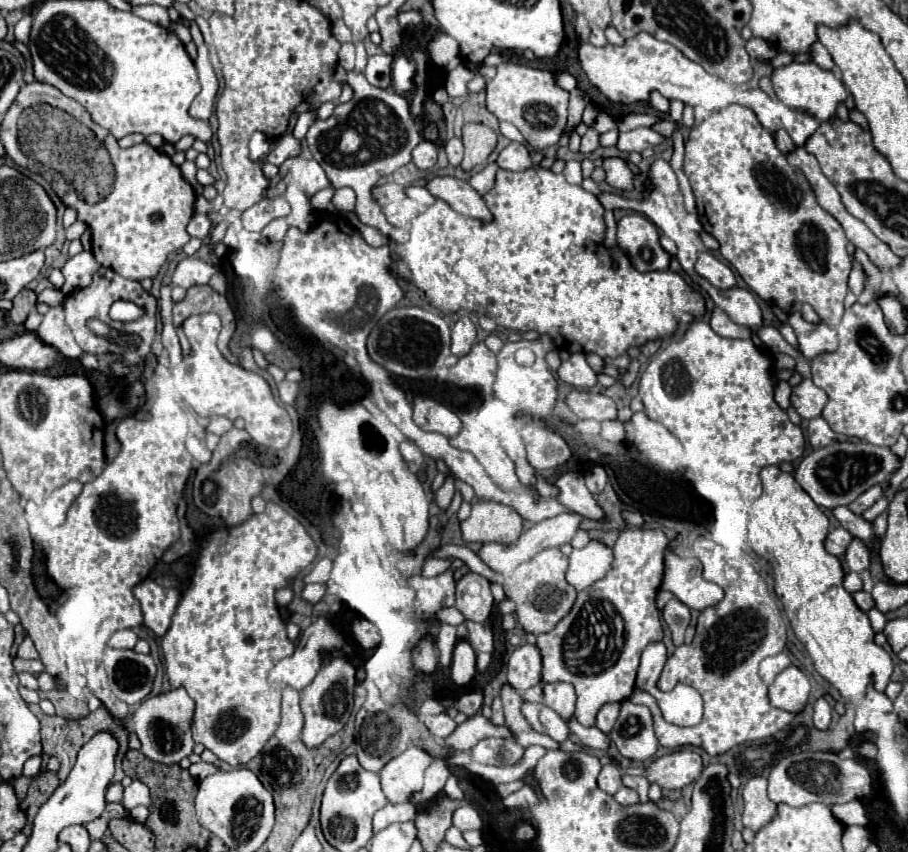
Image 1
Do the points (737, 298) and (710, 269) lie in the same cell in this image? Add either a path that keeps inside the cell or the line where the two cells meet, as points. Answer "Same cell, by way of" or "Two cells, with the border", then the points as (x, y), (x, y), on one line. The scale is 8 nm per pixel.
Two cells, with the border (695, 269), (701, 277), (704, 277), (717, 289), (731, 290), (739, 284)

